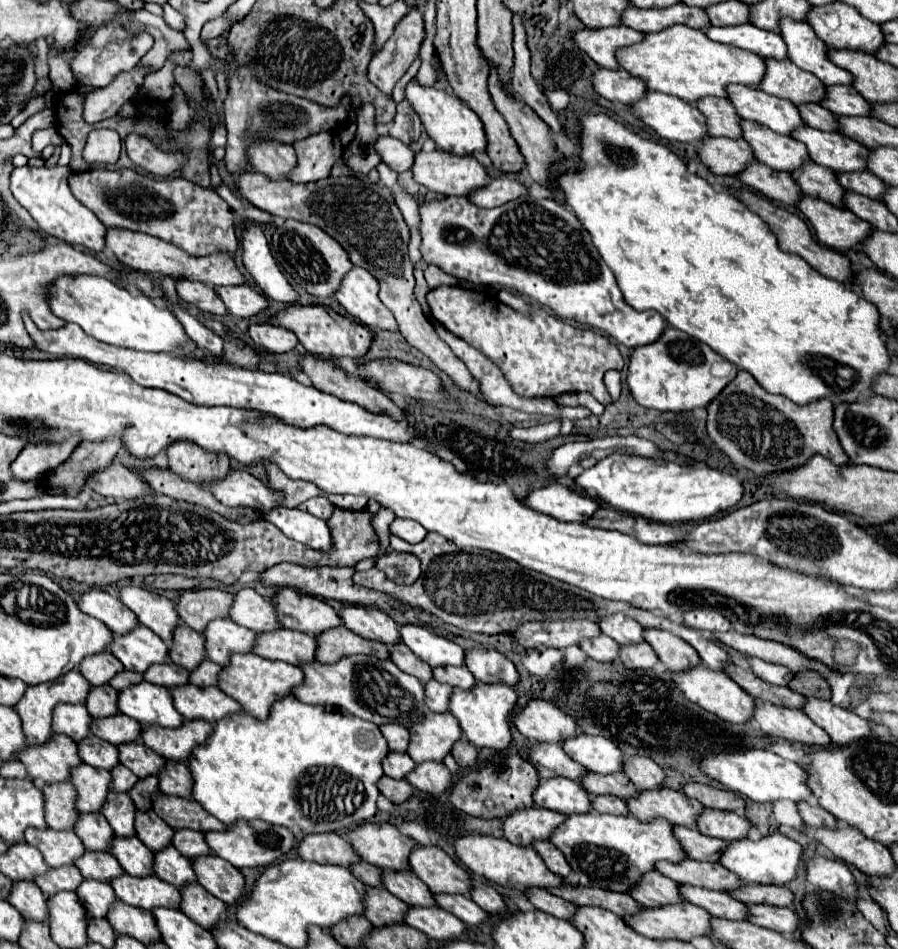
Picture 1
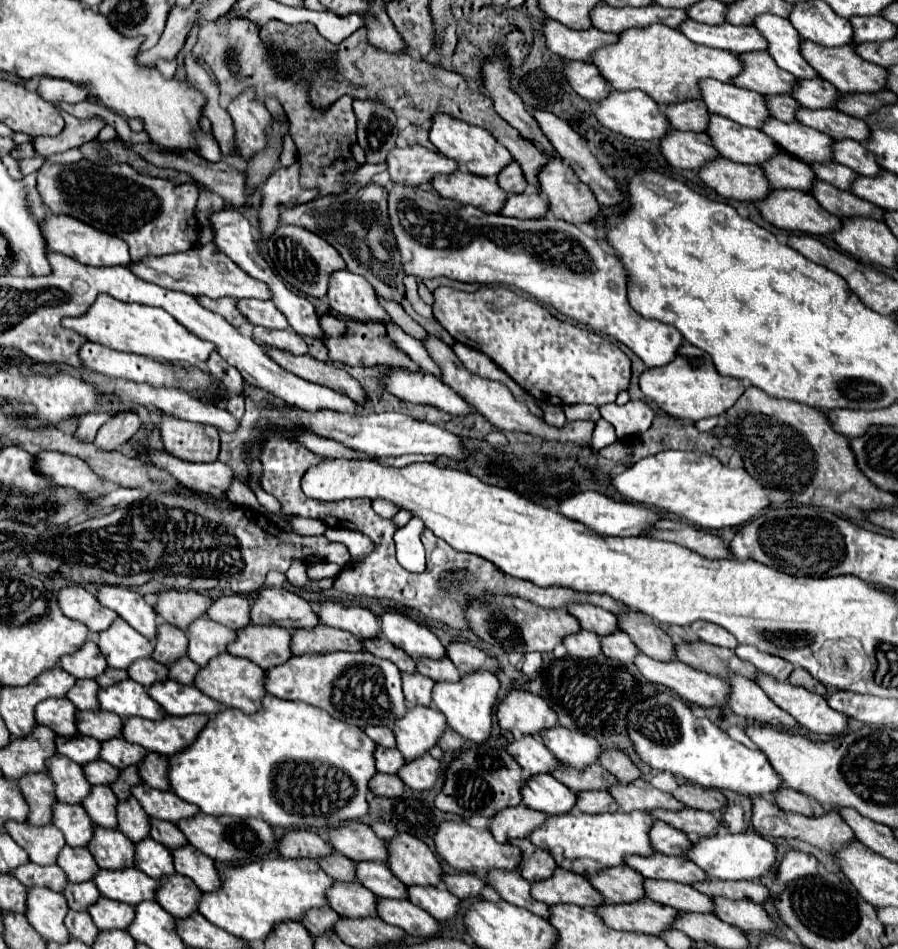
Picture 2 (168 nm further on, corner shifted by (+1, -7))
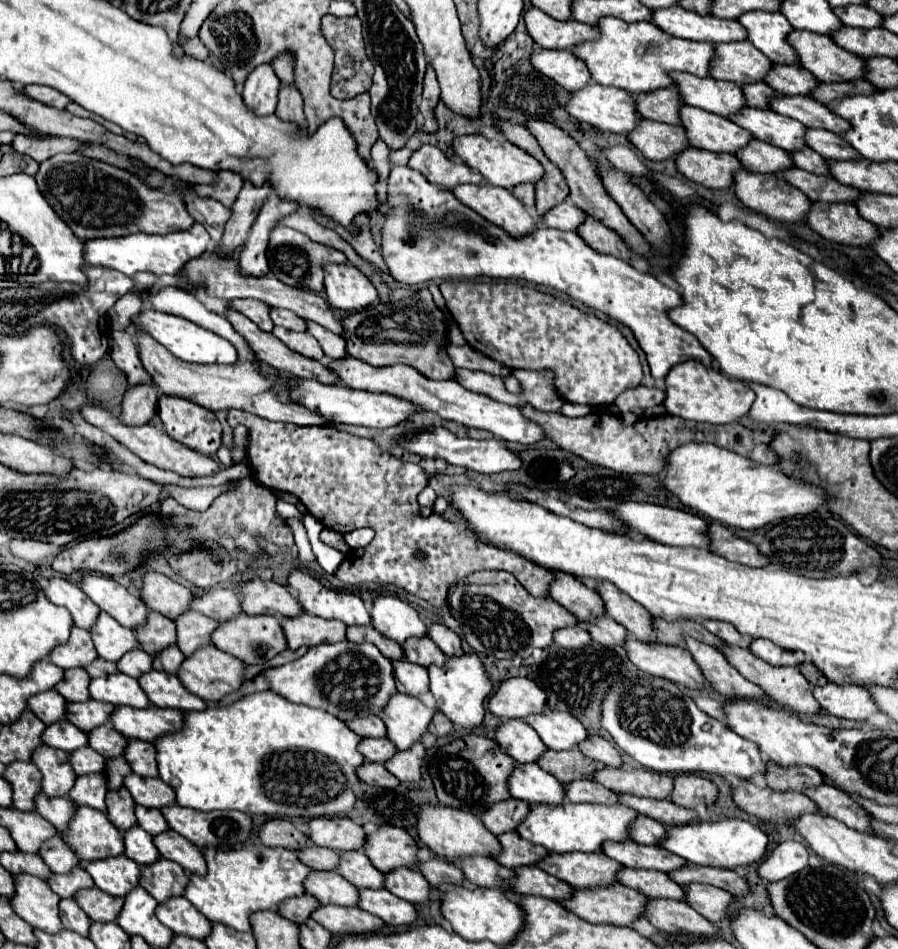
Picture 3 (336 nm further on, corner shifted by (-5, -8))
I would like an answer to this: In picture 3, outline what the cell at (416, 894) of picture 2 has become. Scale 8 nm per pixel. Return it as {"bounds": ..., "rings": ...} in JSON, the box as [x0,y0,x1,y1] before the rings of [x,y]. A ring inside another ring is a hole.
{"bounds":[386,868,432,904],"rings":[[[400,868],[398,872],[386,874],[386,888],[412,904],[428,904],[432,886],[418,870]]]}

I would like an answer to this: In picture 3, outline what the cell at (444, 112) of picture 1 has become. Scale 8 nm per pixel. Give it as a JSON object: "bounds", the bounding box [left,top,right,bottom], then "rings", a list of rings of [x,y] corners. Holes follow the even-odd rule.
{"bounds":[452,134,542,188],"rings":[[[466,134],[466,136],[458,136],[452,142],[452,148],[456,152],[456,156],[468,164],[472,170],[480,172],[488,184],[494,186],[502,186],[502,188],[514,188],[516,184],[522,182],[536,182],[542,178],[542,166],[530,156],[526,154],[522,148],[510,144],[508,140],[490,140],[482,134]]]}

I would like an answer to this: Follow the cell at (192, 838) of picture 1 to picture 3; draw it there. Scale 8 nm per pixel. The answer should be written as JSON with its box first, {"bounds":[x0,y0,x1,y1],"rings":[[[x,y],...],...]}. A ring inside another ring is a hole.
{"bounds":[136,806,170,836],"rings":[[[136,806],[136,816],[138,816],[138,826],[144,828],[148,834],[152,836],[158,836],[166,830],[170,830],[168,822],[164,820],[162,812],[156,810],[156,808],[142,808],[142,806]]]}

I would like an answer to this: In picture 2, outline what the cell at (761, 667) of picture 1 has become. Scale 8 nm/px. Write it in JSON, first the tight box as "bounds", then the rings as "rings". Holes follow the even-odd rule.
{"bounds":[736,645,792,681],"rings":[[[738,645],[736,655],[744,661],[750,661],[758,671],[764,671],[782,681],[786,681],[792,671],[792,663],[788,663],[786,659],[780,659],[776,655],[764,655],[764,651],[756,651],[756,647]]]}

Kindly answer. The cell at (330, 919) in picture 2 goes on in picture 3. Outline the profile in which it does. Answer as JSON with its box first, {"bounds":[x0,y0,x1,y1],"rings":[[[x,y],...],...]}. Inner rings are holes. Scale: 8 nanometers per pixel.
{"bounds":[278,894,320,924],"rings":[[[306,894],[306,896],[298,896],[296,900],[286,900],[286,904],[282,904],[278,912],[296,924],[304,924],[308,918],[312,918],[312,912],[318,908],[320,902],[314,896]]]}

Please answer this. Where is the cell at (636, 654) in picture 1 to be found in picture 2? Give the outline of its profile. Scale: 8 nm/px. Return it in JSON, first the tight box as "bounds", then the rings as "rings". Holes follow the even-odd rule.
{"bounds":[602,629,638,663],"rings":[[[616,629],[612,635],[602,637],[602,651],[606,657],[622,661],[622,663],[630,663],[638,653],[632,639],[620,629]]]}

